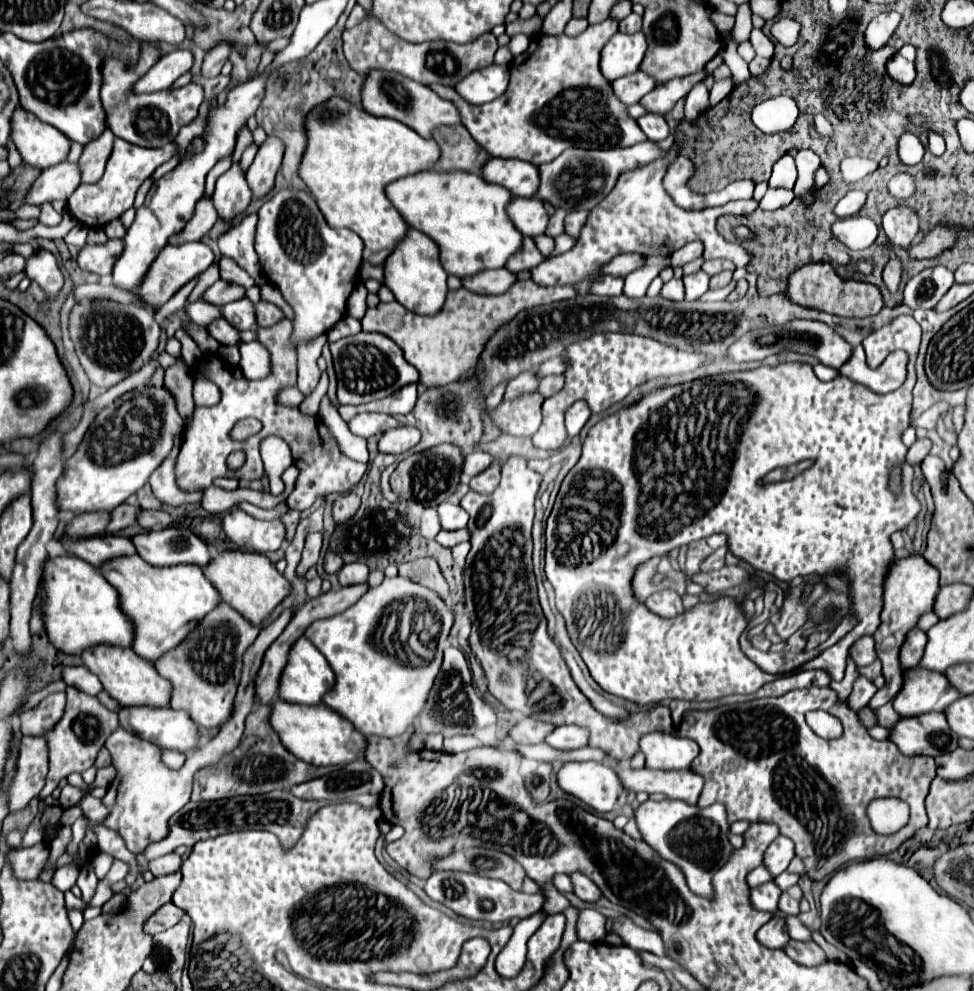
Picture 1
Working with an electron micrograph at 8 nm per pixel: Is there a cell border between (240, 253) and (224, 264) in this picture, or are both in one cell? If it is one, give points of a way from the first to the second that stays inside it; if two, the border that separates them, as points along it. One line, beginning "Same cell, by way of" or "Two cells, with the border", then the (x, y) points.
Two cells, with the border (221, 257), (228, 257), (231, 258), (234, 262), (236, 262), (236, 264), (238, 264), (240, 268), (243, 268), (255, 280), (255, 285)

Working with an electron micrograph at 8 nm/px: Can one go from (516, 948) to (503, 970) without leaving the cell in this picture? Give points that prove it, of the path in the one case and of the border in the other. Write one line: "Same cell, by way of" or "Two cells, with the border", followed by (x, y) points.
Same cell, by way of (506, 960)

